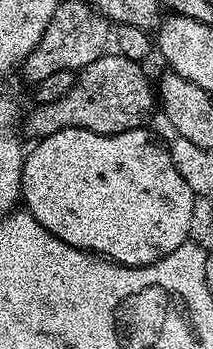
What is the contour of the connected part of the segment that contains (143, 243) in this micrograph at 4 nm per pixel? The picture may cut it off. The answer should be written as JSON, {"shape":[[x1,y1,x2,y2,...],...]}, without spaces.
{"shape":[[74,126,61,132,53,132,53,136,48,138,38,139,32,145,35,147,32,150,30,147,26,151,23,159,21,202,27,213,32,214,49,233,57,236,57,240,65,240,65,244,69,244,73,248,88,250,90,254,100,255,108,258,110,262,116,262,122,266,148,266,165,256,169,256,169,252,181,248,181,244,192,237,191,225,195,222,197,195,191,191,189,184,185,184,181,172,177,172,177,168,171,159,170,149,164,143,162,146,161,143,154,142,145,131,146,129,140,128,138,130,126,130,120,134,98,134]]}

